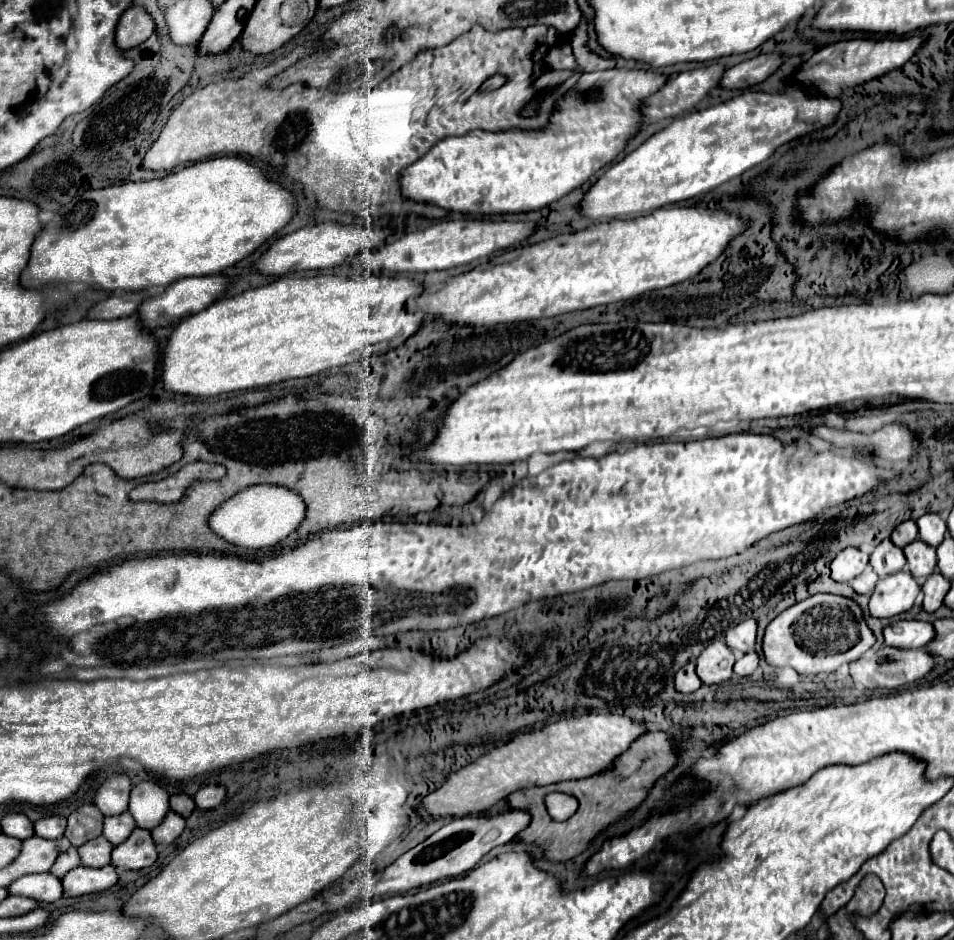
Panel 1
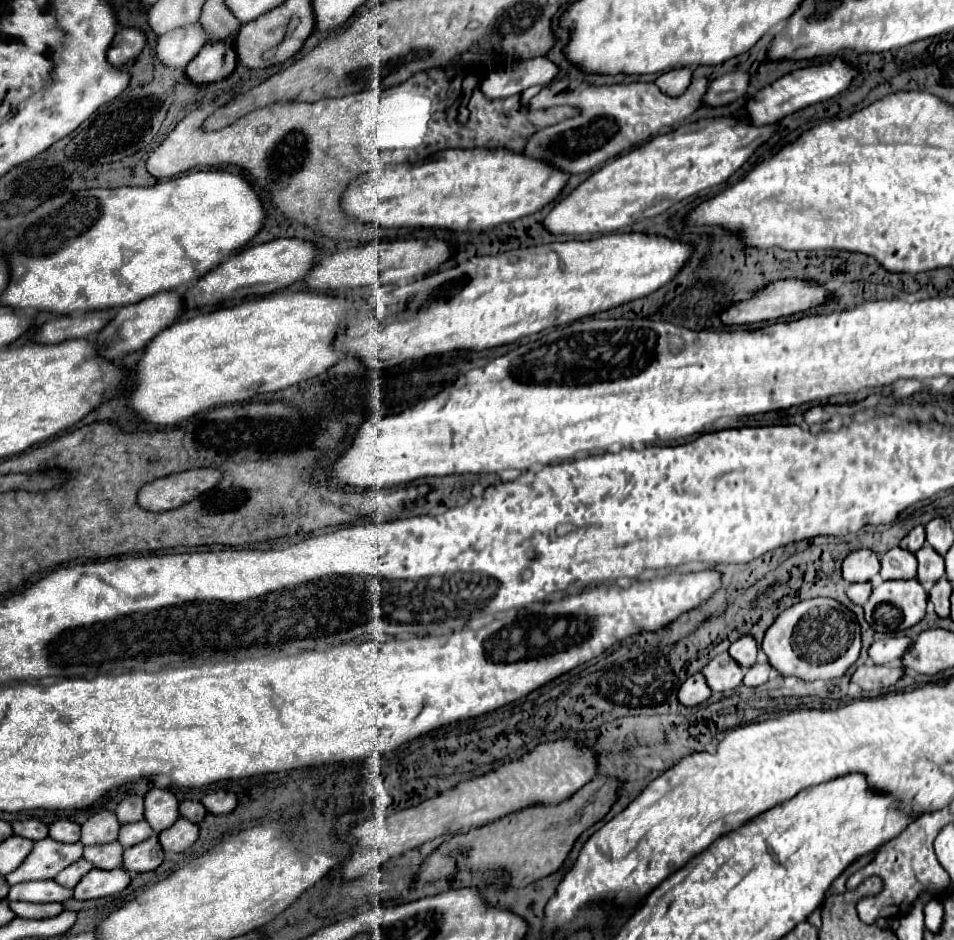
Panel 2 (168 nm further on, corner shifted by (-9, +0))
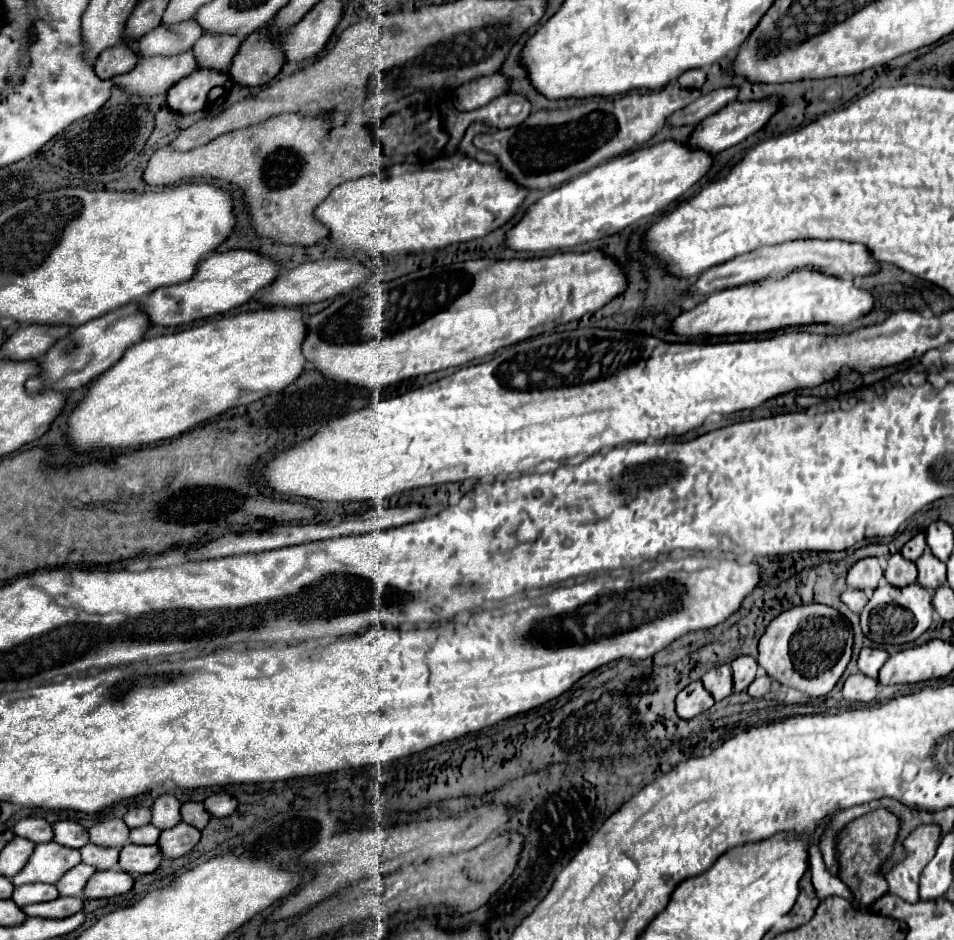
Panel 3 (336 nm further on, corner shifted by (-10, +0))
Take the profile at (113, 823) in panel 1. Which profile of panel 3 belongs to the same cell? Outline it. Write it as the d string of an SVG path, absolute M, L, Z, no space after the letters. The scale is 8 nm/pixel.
M144 825L130 831L130 843L136 845L154 845L158 837L160 837L160 829L156 829L154 825Z

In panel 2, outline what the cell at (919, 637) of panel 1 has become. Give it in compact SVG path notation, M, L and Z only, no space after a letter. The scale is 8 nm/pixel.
M885 637L869 647L869 657L875 665L891 665L903 657L909 645L911 639L907 637Z

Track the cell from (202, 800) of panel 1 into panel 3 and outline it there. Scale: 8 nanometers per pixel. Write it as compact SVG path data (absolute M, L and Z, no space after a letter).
M216 793L216 795L210 795L204 801L204 805L212 817L228 817L236 811L238 801L236 801L236 797L228 795L228 793Z

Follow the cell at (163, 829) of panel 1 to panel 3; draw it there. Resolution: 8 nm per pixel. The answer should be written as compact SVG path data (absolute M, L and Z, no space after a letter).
M178 823L172 829L166 829L160 833L158 847L162 849L164 857L176 859L186 855L188 851L194 849L194 845L200 841L200 831L188 823Z

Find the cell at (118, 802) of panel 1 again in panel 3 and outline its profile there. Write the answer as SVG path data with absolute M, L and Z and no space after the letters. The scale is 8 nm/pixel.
M134 807L124 815L124 823L134 829L134 827L142 827L150 823L150 809L148 807Z

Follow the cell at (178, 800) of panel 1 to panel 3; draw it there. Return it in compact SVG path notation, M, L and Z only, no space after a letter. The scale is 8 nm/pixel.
M184 803L182 805L182 821L196 827L196 829L204 829L206 823L210 819L210 813L206 811L206 807L202 803Z

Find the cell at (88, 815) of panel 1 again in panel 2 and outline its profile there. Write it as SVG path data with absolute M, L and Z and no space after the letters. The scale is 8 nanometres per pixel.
M101 811L87 819L87 823L81 827L81 843L83 845L101 845L111 843L119 835L119 821L115 813Z

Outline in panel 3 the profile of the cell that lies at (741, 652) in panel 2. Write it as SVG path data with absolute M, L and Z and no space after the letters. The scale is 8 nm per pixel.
M740 655L730 665L734 671L734 691L744 691L756 677L756 669L758 669L756 659L750 655Z

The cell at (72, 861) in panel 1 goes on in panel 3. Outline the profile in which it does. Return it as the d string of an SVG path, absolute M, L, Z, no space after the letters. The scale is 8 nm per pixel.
M78 863L76 867L72 867L68 873L64 873L64 877L56 883L58 891L62 895L70 895L70 897L78 897L84 889L84 885L88 883L88 879L92 877L96 869L92 869L92 865L86 863Z

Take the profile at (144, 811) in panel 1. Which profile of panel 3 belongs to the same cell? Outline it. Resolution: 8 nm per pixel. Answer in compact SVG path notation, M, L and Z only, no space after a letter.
M160 795L152 805L152 825L160 831L178 825L182 821L180 807L182 803L174 795Z

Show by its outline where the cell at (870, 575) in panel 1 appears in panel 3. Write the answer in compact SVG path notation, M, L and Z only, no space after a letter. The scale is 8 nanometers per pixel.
M846 589L846 591L842 593L842 601L844 601L854 613L860 613L860 611L864 609L868 597L866 597L866 593L860 591L860 589Z

